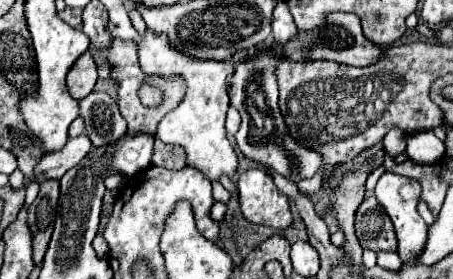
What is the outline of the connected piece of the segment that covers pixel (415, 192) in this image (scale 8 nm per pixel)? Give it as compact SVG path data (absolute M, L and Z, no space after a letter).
M385 172L377 186L375 186L375 198L377 202L385 208L387 216L391 218L393 226L395 226L395 232L397 232L397 240L399 240L399 256L401 260L405 262L407 258L411 258L411 254L419 254L419 248L423 248L423 242L427 238L427 224L423 222L423 218L419 216L417 212L417 202L419 202L419 196L421 196L421 186L417 180L413 178L407 178L407 176L401 176L401 174L393 174L393 172Z

